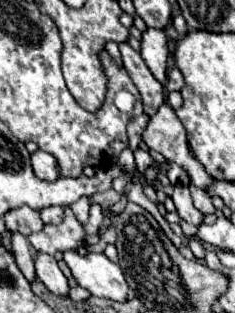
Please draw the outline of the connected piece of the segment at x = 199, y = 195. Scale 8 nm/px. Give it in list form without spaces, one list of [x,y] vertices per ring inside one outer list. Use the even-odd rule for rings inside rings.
[[[190,185],[190,193],[192,193],[192,201],[194,201],[198,211],[202,211],[204,215],[212,215],[216,211],[216,207],[212,203],[212,197],[204,189],[198,189],[198,187]]]

